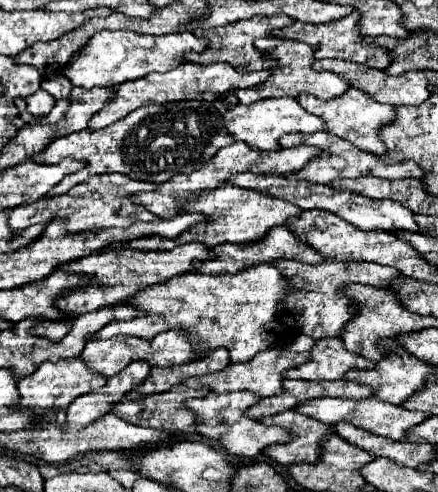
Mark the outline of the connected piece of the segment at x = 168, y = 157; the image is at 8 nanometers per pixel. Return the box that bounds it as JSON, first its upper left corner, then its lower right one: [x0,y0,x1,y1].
[31,100,233,196]

